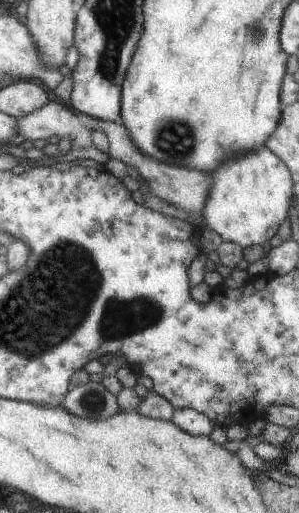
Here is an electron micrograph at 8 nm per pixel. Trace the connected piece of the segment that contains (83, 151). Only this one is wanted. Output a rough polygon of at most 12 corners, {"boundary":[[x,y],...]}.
{"boundary":[[56,101],[17,119],[25,139],[68,137],[74,159],[111,158],[79,115]]}

